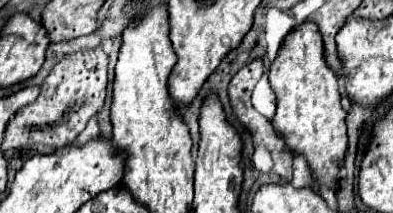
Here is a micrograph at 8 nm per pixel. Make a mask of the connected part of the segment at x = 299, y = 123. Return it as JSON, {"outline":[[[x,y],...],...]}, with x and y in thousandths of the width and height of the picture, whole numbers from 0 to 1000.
{"outline":[[[774,103],[738,141],[723,178],[692,310],[687,394],[707,460],[702,545],[692,563],[697,610],[728,667],[743,723],[768,723],[784,779],[809,826],[819,873],[860,883],[860,798],[870,779],[885,648],[880,648],[880,526],[865,488],[860,347],[824,282],[824,197],[799,103]]]}

